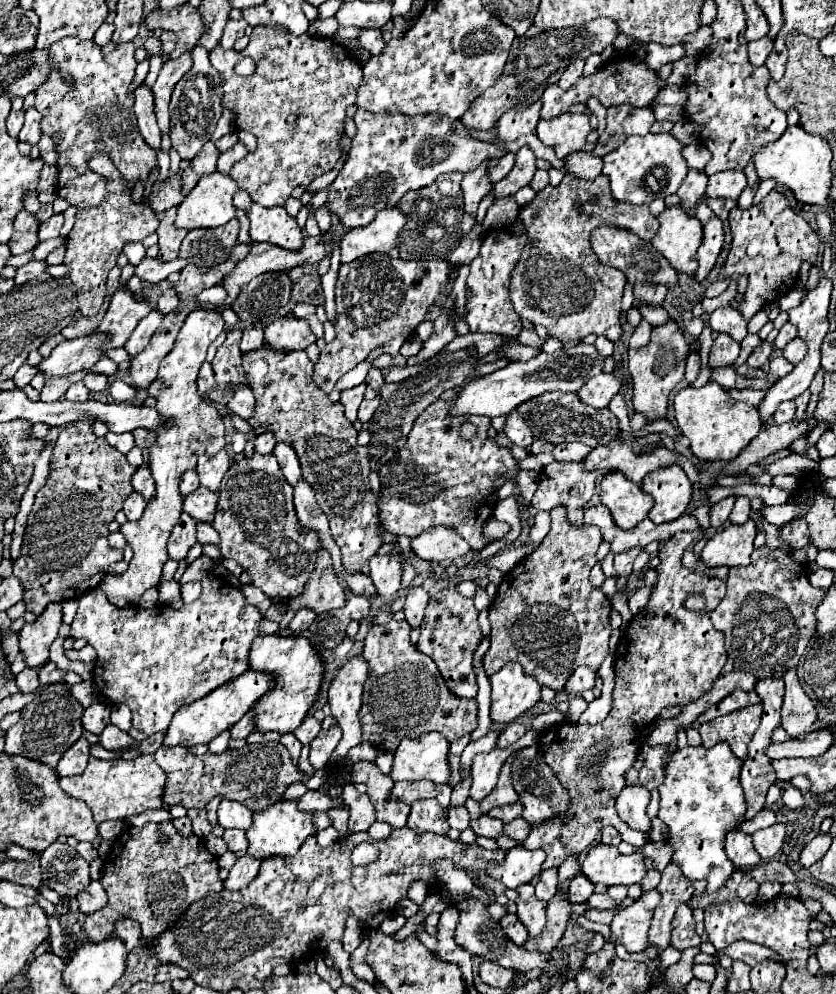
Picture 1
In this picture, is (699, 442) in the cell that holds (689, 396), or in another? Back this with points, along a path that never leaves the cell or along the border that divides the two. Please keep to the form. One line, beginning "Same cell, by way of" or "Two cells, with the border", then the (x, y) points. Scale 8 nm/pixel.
Same cell, by way of (701, 419)

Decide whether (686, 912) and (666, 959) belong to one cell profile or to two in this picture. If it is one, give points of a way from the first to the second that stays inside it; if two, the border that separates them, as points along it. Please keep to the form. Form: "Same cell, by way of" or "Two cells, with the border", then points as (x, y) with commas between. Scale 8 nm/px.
Two cells, with the border (670, 946), (678, 949), (678, 951), (681, 952)

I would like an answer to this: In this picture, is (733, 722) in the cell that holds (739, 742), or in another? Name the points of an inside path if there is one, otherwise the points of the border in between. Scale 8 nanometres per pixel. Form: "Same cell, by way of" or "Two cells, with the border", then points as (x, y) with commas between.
Same cell, by way of (739, 729)

